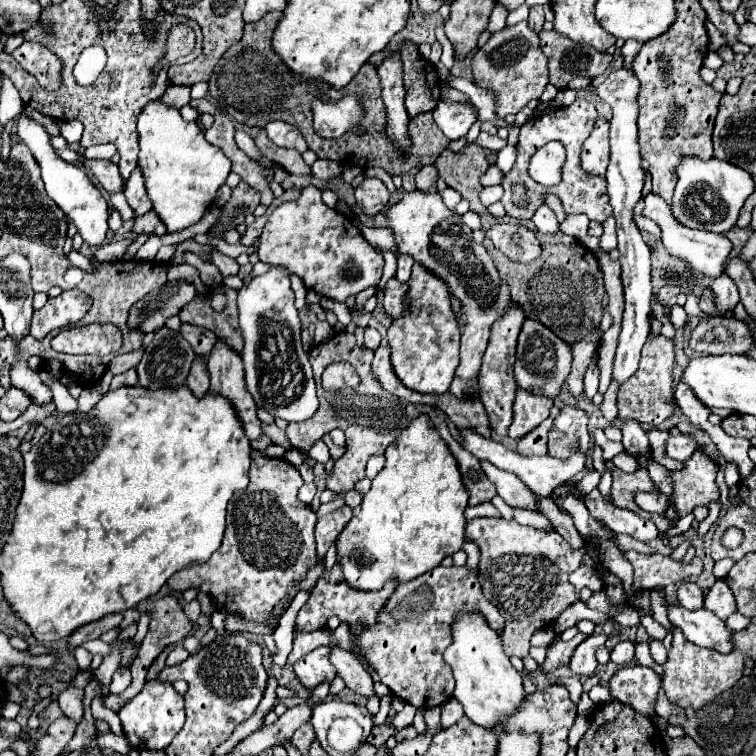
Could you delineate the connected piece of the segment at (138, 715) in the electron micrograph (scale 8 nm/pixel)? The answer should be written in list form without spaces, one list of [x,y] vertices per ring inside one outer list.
[[[148,680],[138,696],[134,696],[120,712],[124,736],[134,750],[164,750],[184,726],[184,698],[172,688],[170,682]]]

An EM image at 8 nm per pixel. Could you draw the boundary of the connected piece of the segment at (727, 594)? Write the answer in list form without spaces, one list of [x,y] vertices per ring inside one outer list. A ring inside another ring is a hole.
[[[716,580],[716,584],[708,590],[708,594],[704,598],[704,608],[724,620],[736,612],[736,602],[734,602],[732,592],[728,590],[728,584],[724,580]]]

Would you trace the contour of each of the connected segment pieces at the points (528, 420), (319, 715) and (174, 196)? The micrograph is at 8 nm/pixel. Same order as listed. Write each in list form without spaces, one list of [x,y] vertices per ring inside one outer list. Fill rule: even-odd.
[[[518,388],[514,400],[514,420],[508,428],[508,436],[512,440],[524,438],[528,432],[532,432],[540,422],[548,418],[550,408],[552,408],[550,398],[540,398],[538,394],[528,394],[526,390]]]
[[[324,700],[324,702],[314,706],[312,718],[310,718],[310,724],[314,726],[314,732],[316,732],[322,746],[326,746],[328,726],[336,718],[352,718],[352,720],[356,720],[364,728],[364,738],[368,738],[368,734],[372,730],[372,716],[368,714],[366,708],[356,706],[356,704],[348,704],[348,702],[342,702],[342,700],[330,700],[330,702]]]
[[[160,98],[150,100],[138,116],[138,144],[140,144],[138,166],[144,176],[144,186],[146,186],[148,198],[152,200],[154,212],[164,222],[166,230],[180,232],[180,230],[200,222],[210,200],[216,198],[218,188],[226,182],[226,178],[230,174],[230,162],[228,162],[228,158],[224,158],[224,152],[204,140],[198,122],[186,122],[180,116],[178,108],[164,104]]]

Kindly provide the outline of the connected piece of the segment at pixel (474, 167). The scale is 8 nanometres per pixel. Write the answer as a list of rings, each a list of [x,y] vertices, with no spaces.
[[[470,144],[470,146],[464,150],[464,154],[462,154],[462,152],[454,154],[454,152],[450,152],[450,150],[442,150],[434,166],[438,168],[440,178],[442,178],[450,188],[454,188],[456,192],[460,192],[462,198],[466,198],[466,200],[470,202],[470,210],[476,212],[476,214],[480,214],[484,228],[490,228],[492,224],[500,223],[498,219],[501,218],[492,216],[492,214],[480,204],[480,200],[478,200],[478,194],[480,194],[480,190],[482,190],[480,176],[482,176],[482,174],[488,170],[488,166],[490,166],[488,160],[486,160],[486,156],[484,156],[484,152],[482,152],[482,148],[478,148],[478,144]]]

